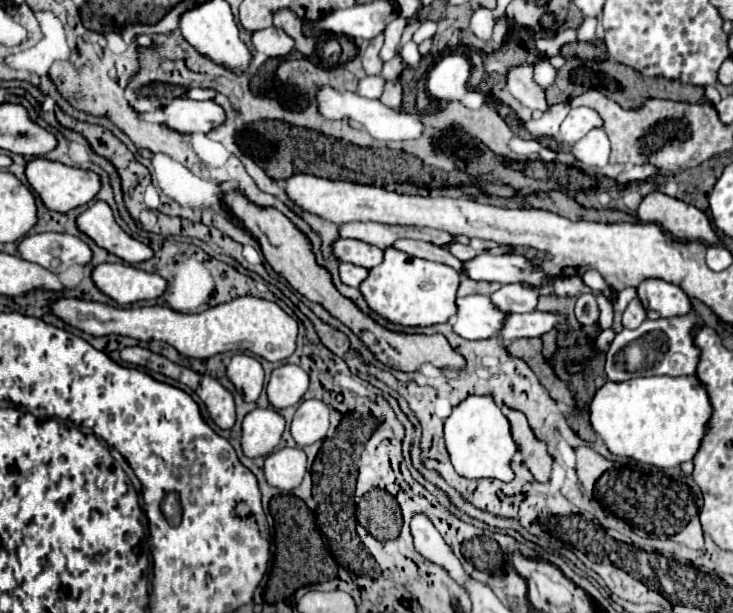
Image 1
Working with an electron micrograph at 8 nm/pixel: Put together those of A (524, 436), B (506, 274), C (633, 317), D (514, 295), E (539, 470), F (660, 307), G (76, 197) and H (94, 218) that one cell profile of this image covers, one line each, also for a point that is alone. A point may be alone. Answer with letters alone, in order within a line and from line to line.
A E
B
C
D
F
G
H

